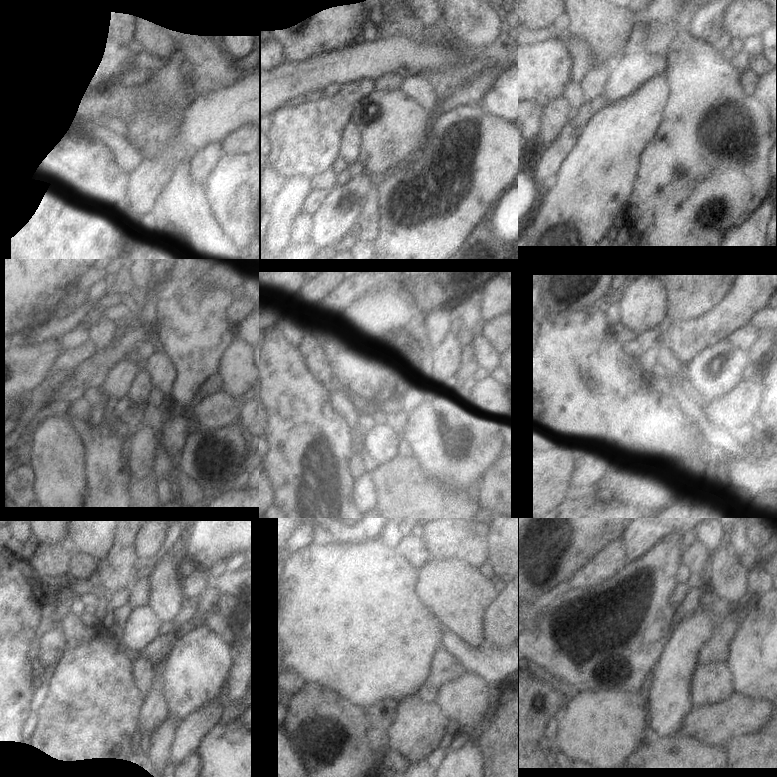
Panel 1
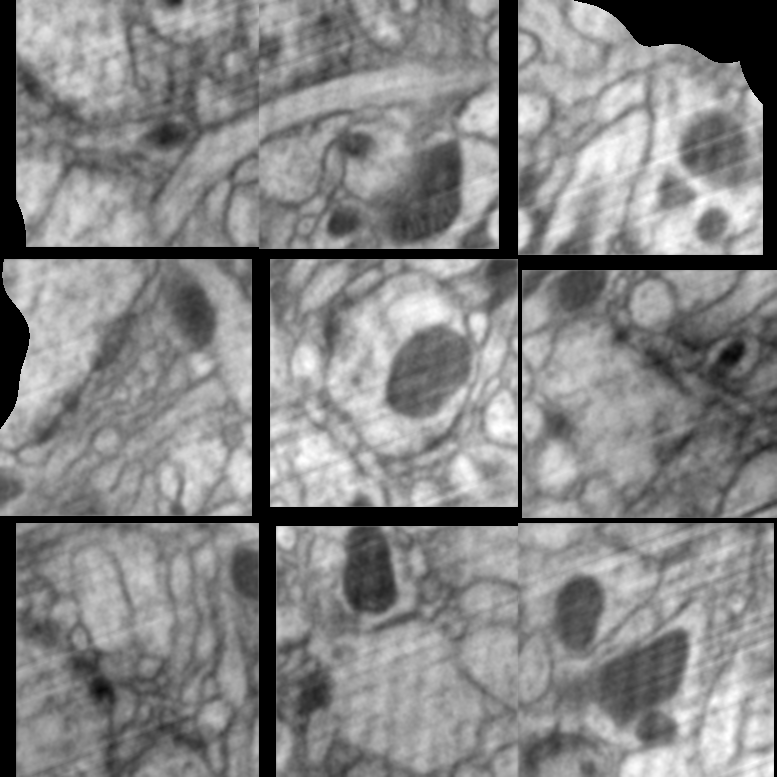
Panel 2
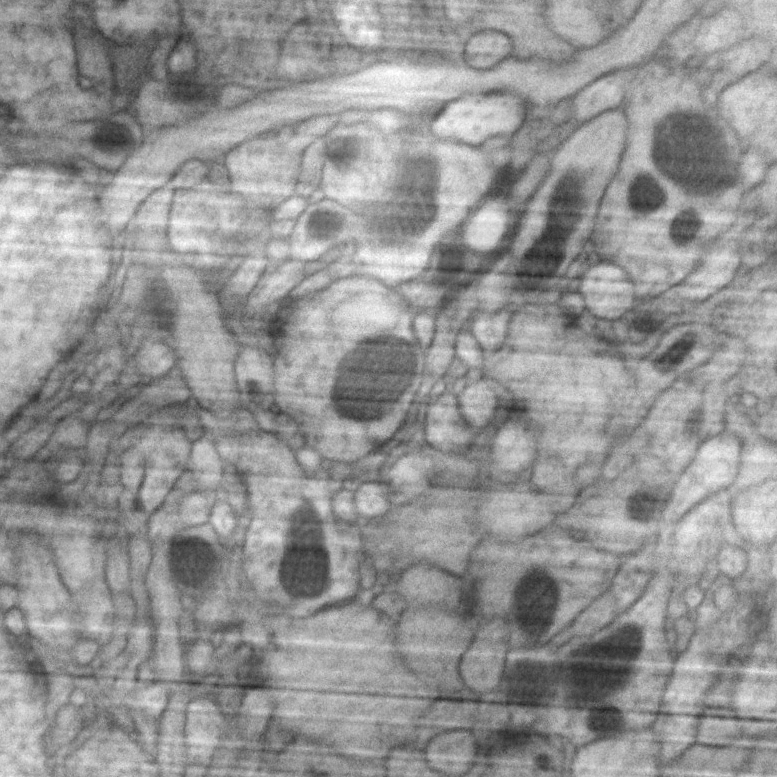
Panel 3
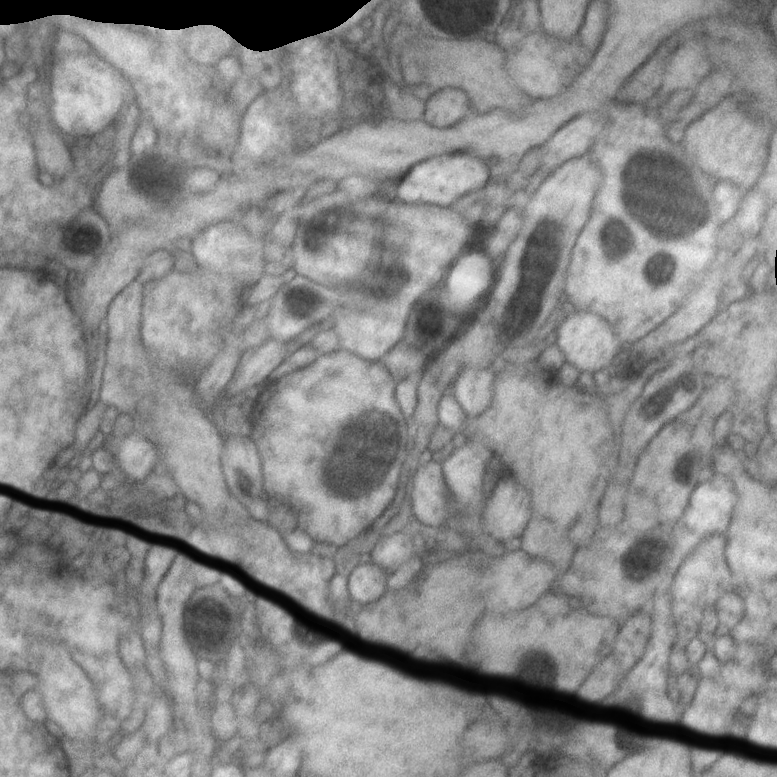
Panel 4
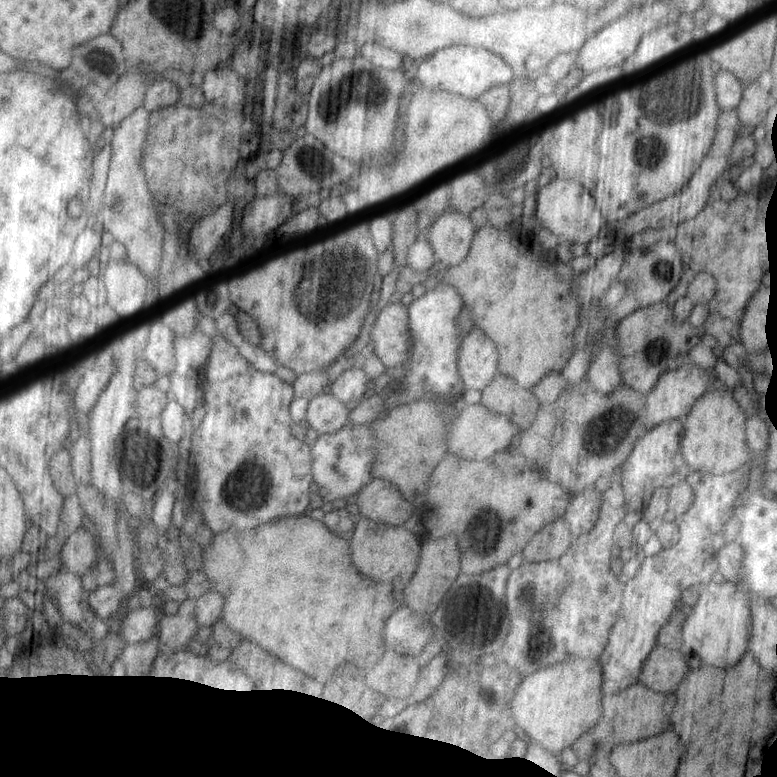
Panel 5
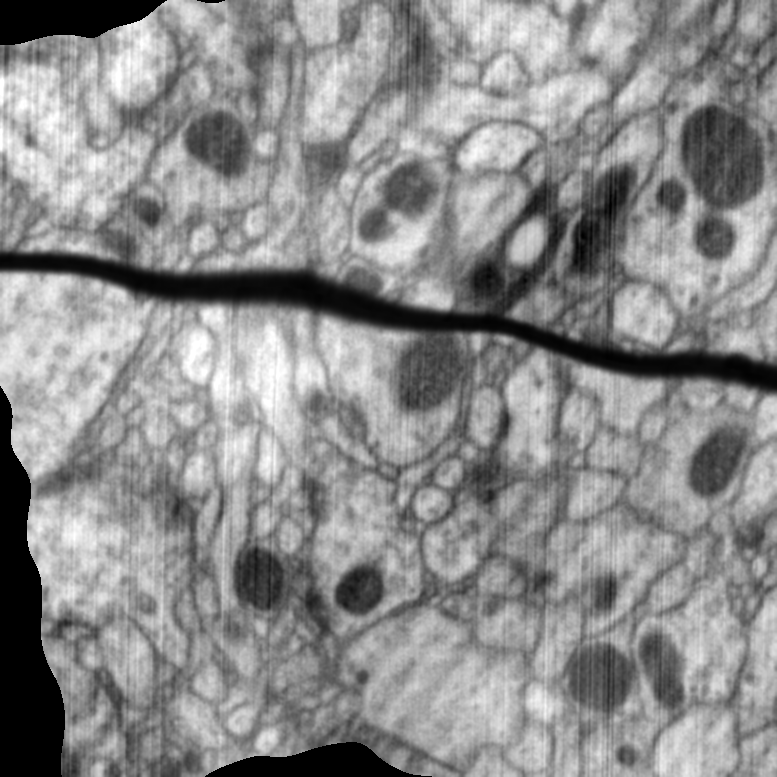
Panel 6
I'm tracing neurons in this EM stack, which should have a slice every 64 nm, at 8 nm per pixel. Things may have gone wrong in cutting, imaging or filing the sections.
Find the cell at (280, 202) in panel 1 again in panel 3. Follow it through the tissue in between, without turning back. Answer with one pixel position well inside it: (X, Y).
(244, 281)

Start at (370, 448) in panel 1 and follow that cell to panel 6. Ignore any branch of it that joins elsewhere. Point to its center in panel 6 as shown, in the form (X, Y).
(431, 503)

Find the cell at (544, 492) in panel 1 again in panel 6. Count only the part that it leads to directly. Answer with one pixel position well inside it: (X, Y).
(589, 493)

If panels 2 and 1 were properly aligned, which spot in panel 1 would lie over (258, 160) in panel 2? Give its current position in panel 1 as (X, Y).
(248, 131)

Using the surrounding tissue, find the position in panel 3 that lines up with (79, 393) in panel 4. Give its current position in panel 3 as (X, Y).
(101, 290)

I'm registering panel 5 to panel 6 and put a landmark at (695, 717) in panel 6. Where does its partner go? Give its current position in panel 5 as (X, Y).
(563, 666)

